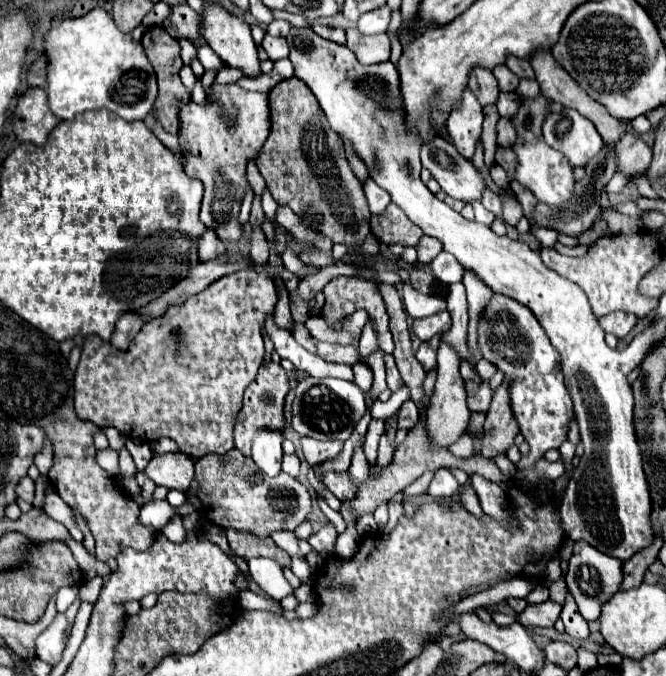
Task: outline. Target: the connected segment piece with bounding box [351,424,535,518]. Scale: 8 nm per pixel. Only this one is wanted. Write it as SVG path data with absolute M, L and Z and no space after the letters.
M417 424L413 430L409 430L405 442L395 450L393 462L389 466L385 466L381 472L369 474L369 478L359 486L355 498L351 500L351 508L355 512L355 518L359 518L363 514L373 514L379 504L387 504L397 492L401 492L405 486L409 486L411 482L415 482L425 470L439 470L439 468L459 468L459 470L463 470L467 474L479 474L479 476L483 476L483 478L499 484L507 492L507 496L521 508L521 512L525 512L529 518L535 518L535 506L533 506L531 498L525 492L517 490L513 486L513 482L501 474L501 470L497 468L495 462L491 462L487 458L481 458L481 456L475 456L475 458L465 460L465 458L457 458L457 456L449 454L445 448L435 448L431 444L427 432L425 432L425 424Z

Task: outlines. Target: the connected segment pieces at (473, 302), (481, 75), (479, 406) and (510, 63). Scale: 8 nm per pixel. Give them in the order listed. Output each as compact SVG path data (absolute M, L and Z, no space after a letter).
M465 272L463 284L467 288L467 302L469 302L469 348L473 352L473 366L477 364L477 360L481 358L479 348L477 348L477 324L479 324L479 316L483 306L489 302L489 298L493 296L493 290L489 290L473 272Z
M475 68L469 76L469 90L473 90L473 94L477 96L477 100L481 102L481 106L487 104L495 104L499 98L499 86L495 76L489 70L483 68Z
M483 382L481 390L477 390L477 394L473 394L473 398L469 398L467 394L467 402L469 402L469 410L471 412L487 412L489 410L489 404L491 404L491 388L489 388L489 382Z
M509 58L509 60L507 60L507 68L509 68L511 72L515 72L519 78L535 78L533 68L531 68L531 64L529 64L527 60Z

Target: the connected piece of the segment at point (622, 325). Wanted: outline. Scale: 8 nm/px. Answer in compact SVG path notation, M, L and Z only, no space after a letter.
M611 312L603 318L599 318L599 324L605 332L609 334L615 334L617 338L625 338L637 324L637 316L635 314L629 314L629 312Z

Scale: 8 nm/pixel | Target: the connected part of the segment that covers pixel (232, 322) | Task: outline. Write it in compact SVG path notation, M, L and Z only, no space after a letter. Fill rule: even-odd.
M249 268L215 280L185 304L173 306L161 318L143 324L125 352L99 336L87 336L75 370L75 410L79 418L95 422L99 428L113 426L127 438L147 442L155 442L161 436L171 438L177 442L181 452L195 460L211 452L225 454L233 448L233 426L241 410L243 392L257 376L263 362L261 328L265 318L273 314L275 304L277 290L273 280ZM135 360L143 364L141 372L135 370Z

